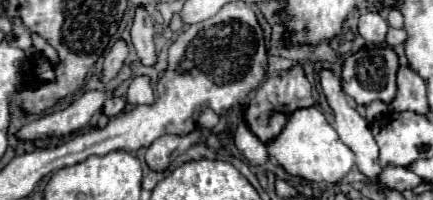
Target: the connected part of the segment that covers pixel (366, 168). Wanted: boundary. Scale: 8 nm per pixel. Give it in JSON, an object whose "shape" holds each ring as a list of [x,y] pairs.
{"shape":[[[321,69],[321,71],[319,71],[319,85],[321,85],[321,89],[323,89],[325,97],[327,97],[329,107],[331,107],[333,113],[335,113],[335,131],[337,131],[339,139],[355,153],[359,171],[361,171],[369,181],[375,181],[377,175],[381,173],[381,165],[379,165],[379,159],[377,159],[379,149],[377,149],[377,143],[375,143],[375,139],[373,139],[373,135],[371,135],[369,123],[367,123],[353,107],[349,107],[347,97],[345,97],[345,93],[343,93],[343,89],[341,89],[341,79],[339,79],[331,69]]]}

